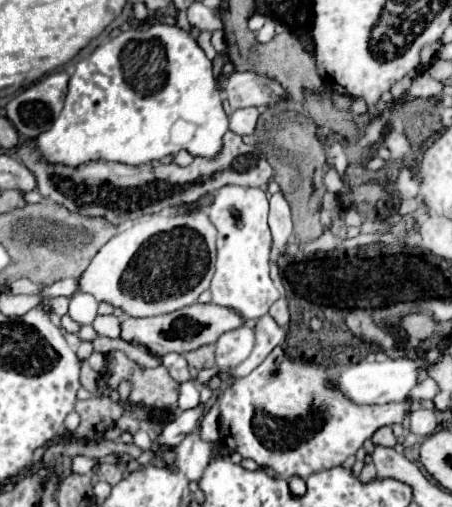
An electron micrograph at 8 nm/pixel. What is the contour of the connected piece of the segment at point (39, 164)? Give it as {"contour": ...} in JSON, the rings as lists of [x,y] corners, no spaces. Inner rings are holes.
{"contour":[[[231,131],[223,137],[221,151],[207,159],[195,157],[191,165],[179,167],[175,163],[161,165],[149,163],[139,167],[129,167],[123,163],[111,161],[91,161],[79,167],[59,167],[49,165],[35,155],[31,143],[17,147],[17,157],[25,163],[29,171],[33,171],[37,179],[37,191],[43,199],[57,201],[67,207],[71,213],[89,215],[89,217],[105,217],[111,225],[123,225],[125,221],[141,219],[143,215],[155,215],[163,209],[189,205],[213,193],[225,185],[241,185],[241,187],[261,187],[267,189],[273,171],[267,163],[265,155],[255,149],[255,145],[243,143],[243,139]]]}

